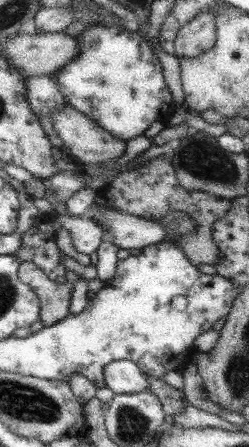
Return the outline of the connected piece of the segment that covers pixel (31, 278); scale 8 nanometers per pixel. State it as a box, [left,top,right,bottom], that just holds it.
[17,263,73,327]

